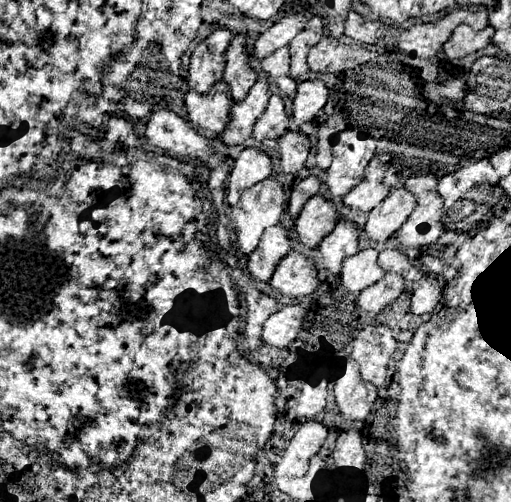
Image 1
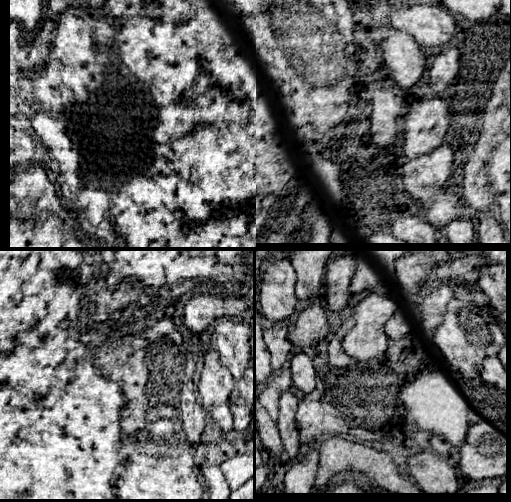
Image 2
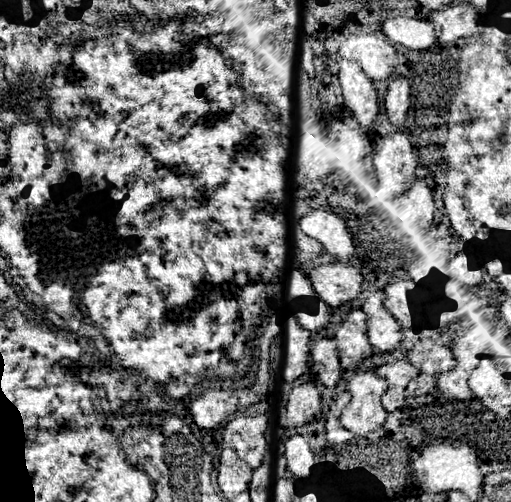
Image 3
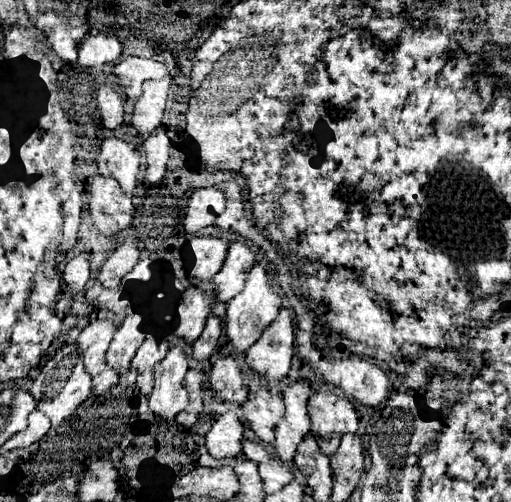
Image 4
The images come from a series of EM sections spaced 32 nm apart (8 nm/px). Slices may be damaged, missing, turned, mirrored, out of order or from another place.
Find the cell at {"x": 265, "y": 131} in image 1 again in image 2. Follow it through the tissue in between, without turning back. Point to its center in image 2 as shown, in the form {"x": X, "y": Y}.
{"x": 279, "y": 346}

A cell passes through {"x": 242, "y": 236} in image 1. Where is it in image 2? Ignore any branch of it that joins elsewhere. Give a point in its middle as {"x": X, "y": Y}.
{"x": 310, "y": 261}

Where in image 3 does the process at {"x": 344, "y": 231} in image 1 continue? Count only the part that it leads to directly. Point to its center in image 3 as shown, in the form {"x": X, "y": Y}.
{"x": 385, "y": 334}

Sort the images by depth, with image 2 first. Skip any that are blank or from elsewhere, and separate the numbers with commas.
2, 3, 4, 1

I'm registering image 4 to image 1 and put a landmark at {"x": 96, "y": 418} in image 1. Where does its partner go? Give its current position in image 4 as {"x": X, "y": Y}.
{"x": 369, "y": 75}

